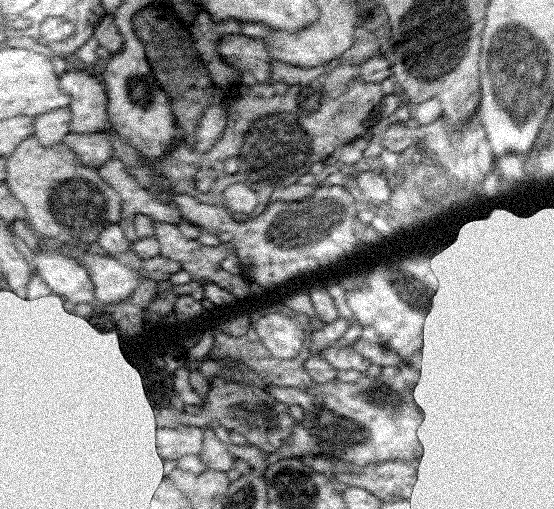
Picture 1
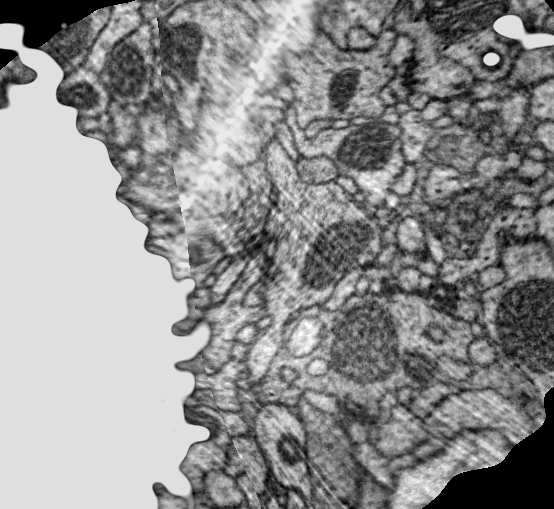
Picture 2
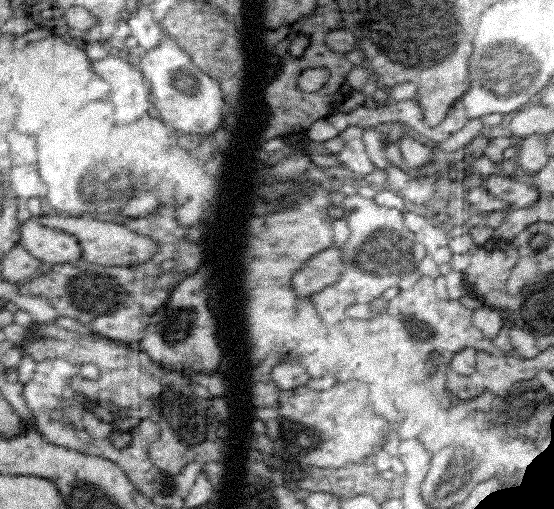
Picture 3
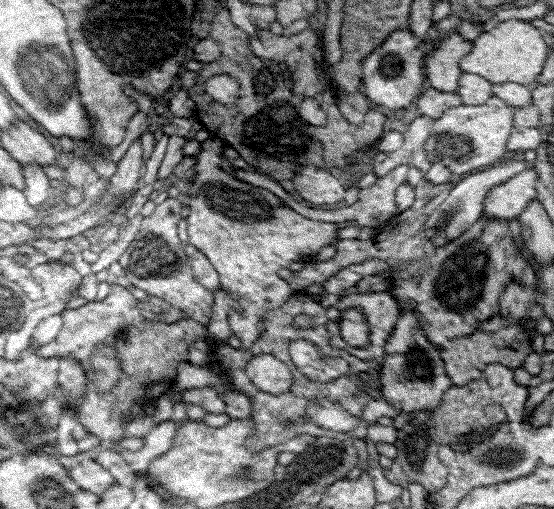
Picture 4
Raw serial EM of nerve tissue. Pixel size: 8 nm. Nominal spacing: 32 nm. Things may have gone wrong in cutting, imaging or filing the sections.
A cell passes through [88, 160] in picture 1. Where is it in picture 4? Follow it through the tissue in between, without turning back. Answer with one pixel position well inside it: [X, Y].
[433, 102]

